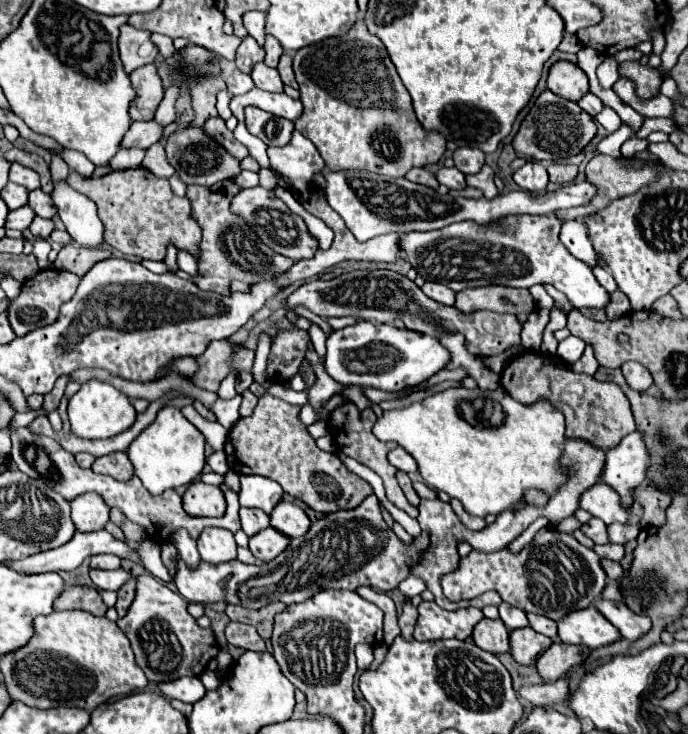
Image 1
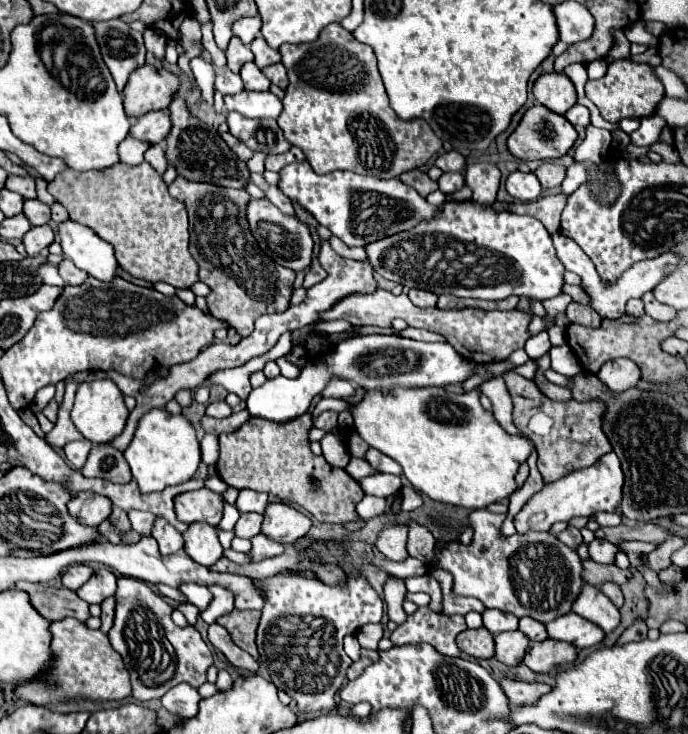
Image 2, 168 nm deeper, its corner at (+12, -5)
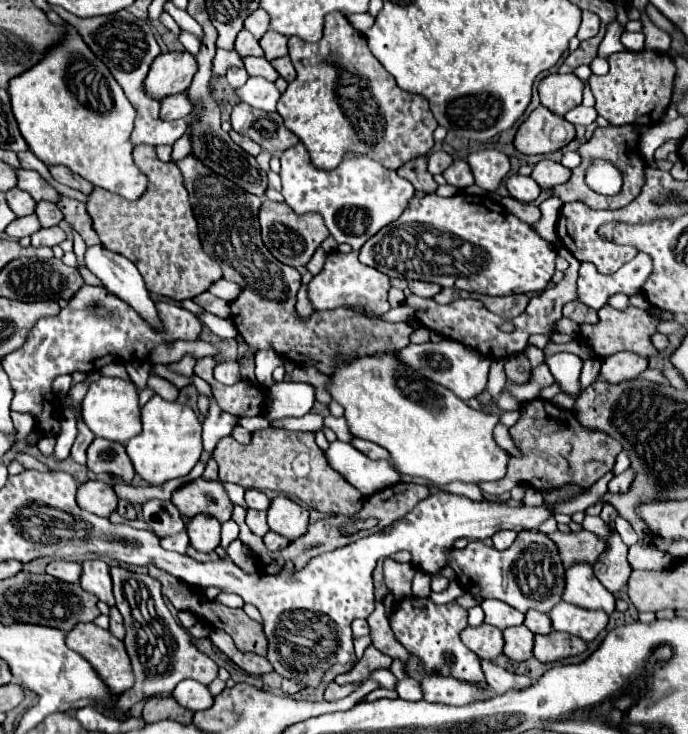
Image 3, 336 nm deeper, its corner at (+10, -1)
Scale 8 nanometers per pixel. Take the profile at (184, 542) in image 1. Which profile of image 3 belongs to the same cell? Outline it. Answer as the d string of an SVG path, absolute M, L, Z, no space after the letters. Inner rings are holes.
M150 499L142 505L144 511L144 521L154 529L158 537L168 537L176 535L184 529L184 521L172 501L160 501L160 499Z

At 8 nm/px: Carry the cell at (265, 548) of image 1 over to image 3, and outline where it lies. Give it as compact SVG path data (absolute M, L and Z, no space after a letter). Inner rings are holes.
M268 531L268 533L264 535L264 545L266 545L270 551L280 551L280 549L288 547L288 545L290 545L290 541L288 541L288 539L284 539L282 535L274 533L274 531Z

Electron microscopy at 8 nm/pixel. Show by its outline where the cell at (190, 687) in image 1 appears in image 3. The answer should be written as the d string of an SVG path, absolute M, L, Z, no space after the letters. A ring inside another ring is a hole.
M182 681L182 683L178 683L176 689L174 689L174 699L182 707L188 707L192 711L210 709L214 705L214 697L208 691L208 687L198 683L198 681Z

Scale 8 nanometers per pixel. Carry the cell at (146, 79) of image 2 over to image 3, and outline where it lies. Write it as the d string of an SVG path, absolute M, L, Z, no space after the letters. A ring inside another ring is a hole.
M170 51L158 55L150 67L150 73L144 81L148 95L154 99L164 99L174 93L188 91L192 77L196 73L196 59L188 51Z

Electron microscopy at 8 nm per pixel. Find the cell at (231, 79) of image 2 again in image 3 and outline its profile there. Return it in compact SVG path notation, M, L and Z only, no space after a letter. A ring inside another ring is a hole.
M230 67L230 69L228 69L228 73L226 73L226 79L228 79L228 83L230 83L234 89L238 89L238 87L242 87L242 85L246 83L246 79L248 79L248 73L246 73L244 69Z

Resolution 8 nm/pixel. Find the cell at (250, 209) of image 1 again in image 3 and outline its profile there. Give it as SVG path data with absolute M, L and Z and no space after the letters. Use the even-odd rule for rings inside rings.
M264 201L260 207L260 227L262 227L262 241L268 247L268 251L284 265L290 267L302 267L306 265L314 251L320 247L320 243L330 235L326 231L326 225L322 223L320 215L296 215L286 203L274 203L274 201Z

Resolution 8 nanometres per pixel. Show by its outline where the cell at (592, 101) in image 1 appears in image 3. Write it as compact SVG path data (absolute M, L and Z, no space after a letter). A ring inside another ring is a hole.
M578 105L578 107L574 107L572 111L568 111L564 117L566 117L570 123L574 123L574 125L584 125L584 127L588 127L590 123L596 121L596 109L594 109L594 107Z

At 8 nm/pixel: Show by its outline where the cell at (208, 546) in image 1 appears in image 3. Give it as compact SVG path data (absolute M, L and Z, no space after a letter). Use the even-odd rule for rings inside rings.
M196 515L186 525L190 545L198 551L214 551L220 545L220 523L210 515Z

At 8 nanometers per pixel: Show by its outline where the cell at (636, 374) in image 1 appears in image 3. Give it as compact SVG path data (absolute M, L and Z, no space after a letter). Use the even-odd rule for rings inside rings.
M614 353L602 359L602 369L600 375L604 375L604 379L608 383L620 383L620 381L628 381L638 377L644 369L648 367L648 359L640 357L636 353Z

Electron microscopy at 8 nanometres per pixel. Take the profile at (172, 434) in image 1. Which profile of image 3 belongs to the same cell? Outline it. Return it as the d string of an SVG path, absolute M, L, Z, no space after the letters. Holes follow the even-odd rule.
M154 395L142 407L142 433L128 441L126 453L132 459L136 473L150 485L186 477L202 455L202 425L198 415L180 401L166 401L160 395Z

